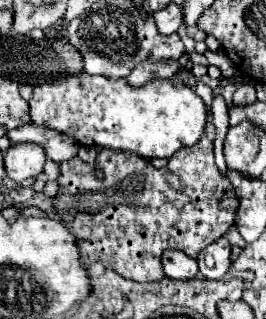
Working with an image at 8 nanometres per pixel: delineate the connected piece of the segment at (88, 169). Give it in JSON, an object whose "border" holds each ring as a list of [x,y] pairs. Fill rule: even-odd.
{"border":[[[210,122],[204,128],[204,136],[192,148],[182,148],[180,152],[176,152],[176,156],[170,158],[168,166],[160,170],[154,168],[150,160],[144,160],[134,152],[112,150],[100,150],[96,156],[96,164],[88,164],[80,158],[72,158],[60,164],[60,188],[58,194],[52,198],[52,208],[68,226],[68,230],[76,234],[76,244],[80,248],[84,268],[90,268],[92,264],[100,262],[106,270],[112,270],[136,282],[162,280],[164,272],[160,256],[164,250],[180,250],[196,258],[202,248],[206,248],[228,232],[236,218],[238,198],[232,184],[228,184],[228,178],[222,176],[218,166],[214,164],[214,136],[214,124]],[[94,170],[100,170],[102,178],[98,178]]]}

